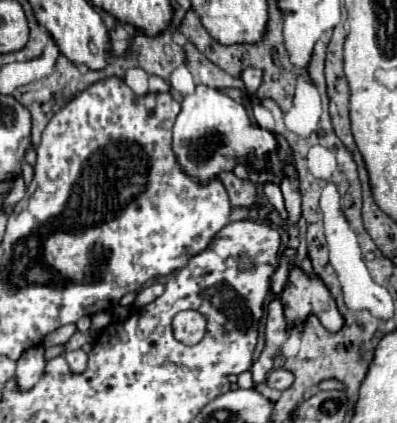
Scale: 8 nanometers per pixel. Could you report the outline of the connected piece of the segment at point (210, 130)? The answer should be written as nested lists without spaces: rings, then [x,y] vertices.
[[[198,85],[196,91],[186,95],[182,101],[182,109],[174,123],[172,147],[182,169],[194,179],[206,183],[212,177],[218,177],[222,171],[232,171],[234,165],[242,159],[250,163],[256,161],[256,165],[262,167],[264,155],[274,151],[278,145],[274,133],[252,125],[242,103],[230,99],[226,93],[214,87]]]

